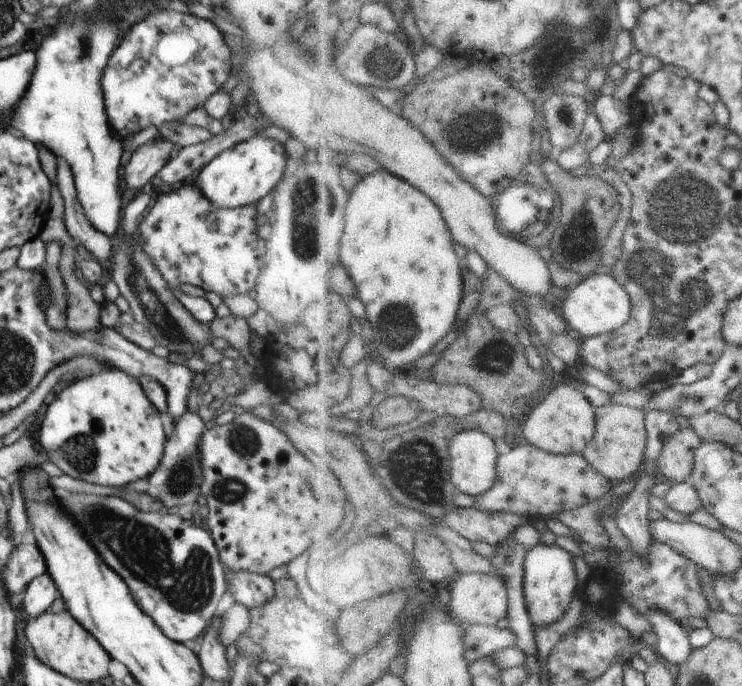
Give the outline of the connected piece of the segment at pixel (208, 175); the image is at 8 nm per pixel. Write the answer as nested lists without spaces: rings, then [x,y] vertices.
[[[258,134],[224,150],[203,166],[196,187],[210,202],[219,207],[238,208],[257,203],[259,215],[266,214],[274,205],[274,188],[282,179],[288,160],[284,145],[276,139]]]

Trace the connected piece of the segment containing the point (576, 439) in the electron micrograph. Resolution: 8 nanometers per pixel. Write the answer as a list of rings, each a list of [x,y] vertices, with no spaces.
[[[559,384],[546,398],[529,412],[522,432],[530,444],[557,455],[584,453],[597,435],[597,408],[586,393],[575,384]]]

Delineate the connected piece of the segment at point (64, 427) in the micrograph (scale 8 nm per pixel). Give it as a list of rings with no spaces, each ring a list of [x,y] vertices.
[[[110,367],[109,369],[102,369],[99,373],[76,379],[74,382],[67,385],[66,390],[60,392],[57,397],[51,397],[47,403],[48,409],[45,412],[43,422],[38,428],[38,432],[40,432],[39,442],[43,447],[42,450],[48,453],[49,460],[56,464],[58,468],[62,468],[62,470],[64,470],[64,474],[70,474],[70,476],[74,476],[74,478],[86,480],[86,482],[92,482],[92,484],[116,486],[116,488],[120,488],[120,486],[126,487],[126,485],[130,484],[130,482],[140,480],[140,478],[148,478],[154,470],[158,468],[159,462],[163,457],[168,430],[163,426],[161,412],[150,402],[150,400],[148,400],[139,380],[128,375],[127,372]]]

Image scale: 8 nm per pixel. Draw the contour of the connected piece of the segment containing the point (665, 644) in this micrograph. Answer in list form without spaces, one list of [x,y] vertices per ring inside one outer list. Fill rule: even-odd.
[[[655,611],[648,620],[656,630],[658,650],[667,660],[682,666],[690,660],[693,653],[691,634],[673,616],[664,611]]]

